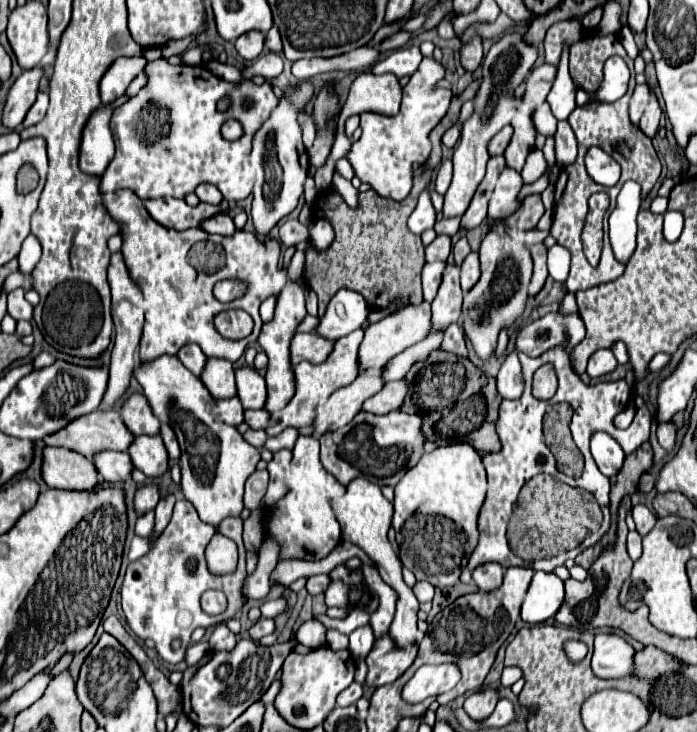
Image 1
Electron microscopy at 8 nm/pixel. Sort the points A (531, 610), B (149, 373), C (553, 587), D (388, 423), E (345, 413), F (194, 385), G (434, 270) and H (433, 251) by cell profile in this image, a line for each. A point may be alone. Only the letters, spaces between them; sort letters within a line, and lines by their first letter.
A C
B F
D
E
G
H

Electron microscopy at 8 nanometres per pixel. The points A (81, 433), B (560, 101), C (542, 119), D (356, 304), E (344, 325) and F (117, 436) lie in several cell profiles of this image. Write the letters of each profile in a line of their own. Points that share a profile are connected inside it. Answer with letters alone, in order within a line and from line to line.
A F
B
C
D E

